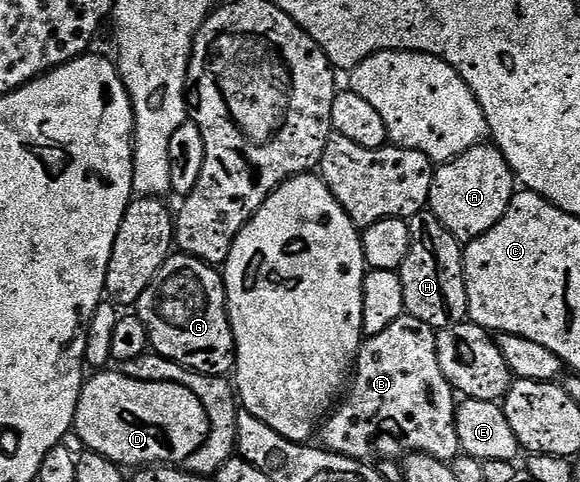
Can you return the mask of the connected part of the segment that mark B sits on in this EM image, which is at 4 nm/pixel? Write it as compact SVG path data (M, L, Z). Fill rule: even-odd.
M409 315L396 319L392 327L384 327L380 335L366 337L352 370L352 380L345 394L346 402L344 397L341 404L327 416L321 426L321 444L331 453L339 453L367 463L390 461L393 457L402 459L411 453L423 453L428 457L434 457L437 461L447 463L459 456L456 435L456 394L448 383L444 371L440 371L440 359L436 355L437 338L437 332L432 326L420 323L420 319Z

